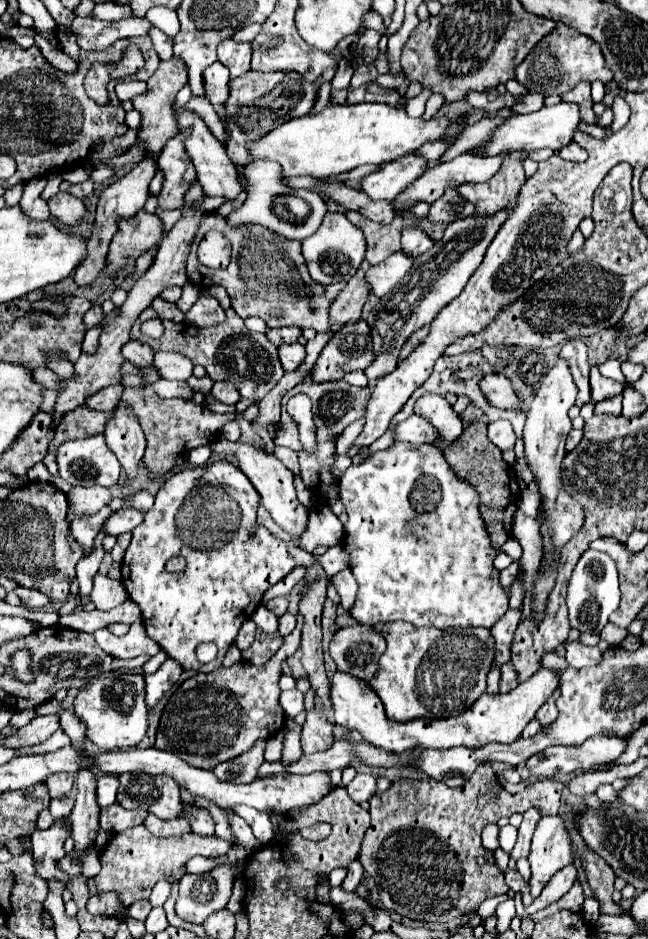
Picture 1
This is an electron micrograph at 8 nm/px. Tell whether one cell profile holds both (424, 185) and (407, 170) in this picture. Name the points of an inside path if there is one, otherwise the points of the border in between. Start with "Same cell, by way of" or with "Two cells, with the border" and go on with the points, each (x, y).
Two cells, with the border (392, 201), (401, 192), (404, 192), (405, 188), (408, 188), (415, 182), (419, 176), (422, 176), (423, 172), (426, 172), (426, 168)

